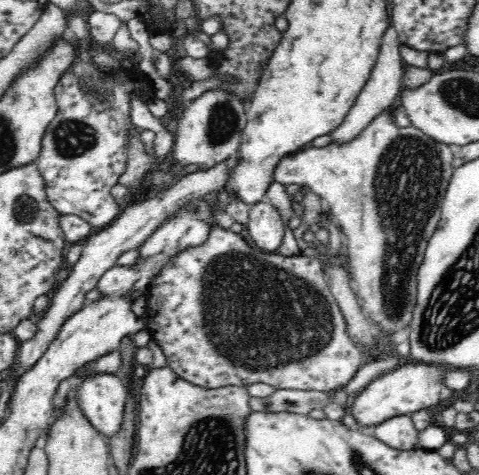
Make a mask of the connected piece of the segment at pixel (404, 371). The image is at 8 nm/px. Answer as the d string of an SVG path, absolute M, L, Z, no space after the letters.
M400 363L393 370L382 373L371 380L364 390L353 397L351 415L358 426L371 432L372 428L382 424L382 421L398 415L411 415L416 410L430 408L440 400L446 400L456 394L440 383L440 376L448 372L446 367L426 365L426 363Z

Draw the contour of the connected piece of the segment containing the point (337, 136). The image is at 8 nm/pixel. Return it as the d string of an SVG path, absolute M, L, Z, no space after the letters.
M390 27L384 34L384 40L382 40L382 46L380 46L380 54L378 54L378 62L376 62L372 69L370 79L366 82L364 89L355 100L344 122L331 132L332 141L346 142L346 140L352 140L354 136L358 136L368 126L368 122L374 116L378 116L386 108L397 106L396 99L398 99L404 87L403 75L406 67L399 54L400 44L396 30Z

